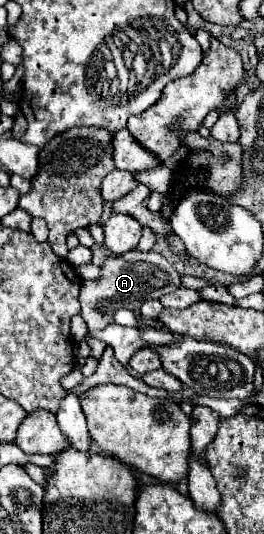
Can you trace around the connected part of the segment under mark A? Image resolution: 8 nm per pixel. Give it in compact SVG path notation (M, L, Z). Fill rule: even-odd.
M132 250L120 256L108 256L102 262L102 276L98 280L86 280L80 290L80 316L88 324L90 332L100 332L114 322L118 308L130 308L136 314L140 306L150 298L160 298L174 292L180 286L180 274L162 254Z

